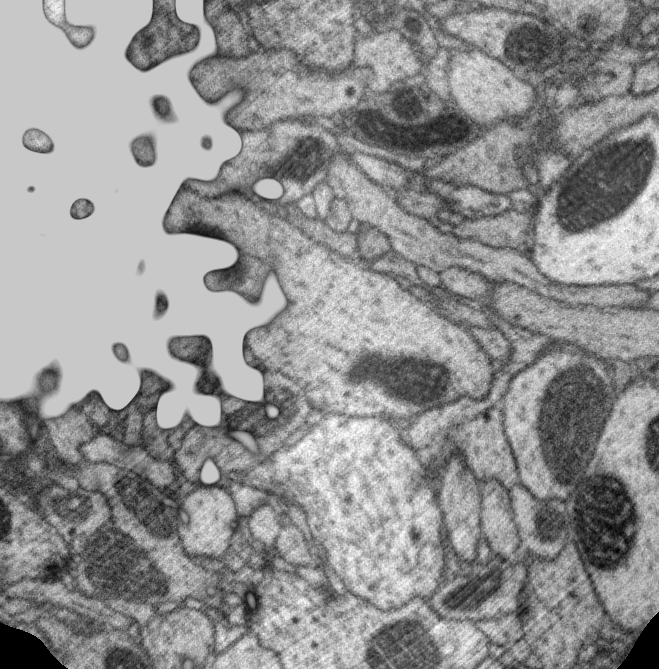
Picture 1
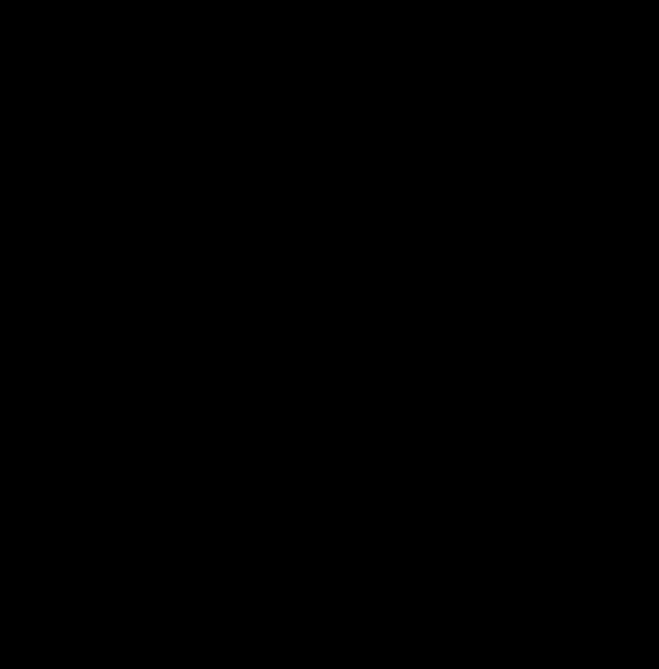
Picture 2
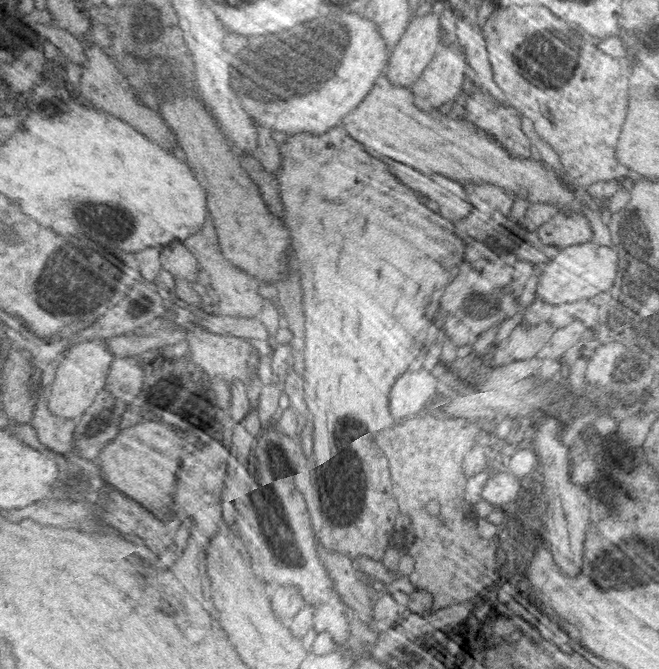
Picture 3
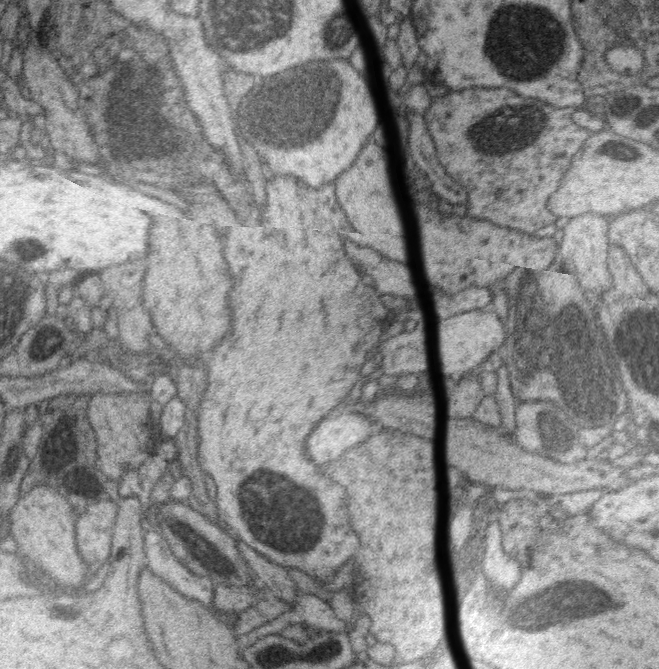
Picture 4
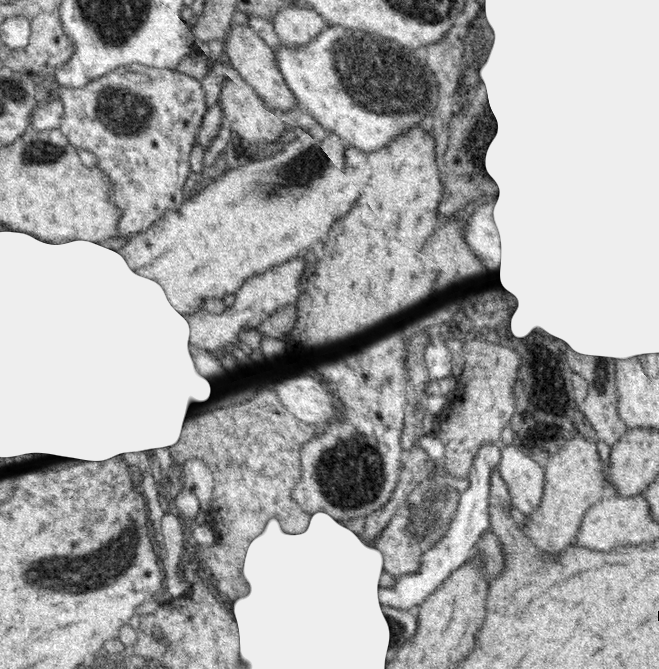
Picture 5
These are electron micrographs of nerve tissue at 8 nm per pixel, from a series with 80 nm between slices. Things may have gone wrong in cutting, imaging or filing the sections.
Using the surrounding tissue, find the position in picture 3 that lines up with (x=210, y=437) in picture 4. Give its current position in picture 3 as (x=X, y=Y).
(x=314, y=373)

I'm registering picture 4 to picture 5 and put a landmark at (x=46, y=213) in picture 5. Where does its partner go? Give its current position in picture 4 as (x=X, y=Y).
(x=604, y=191)

